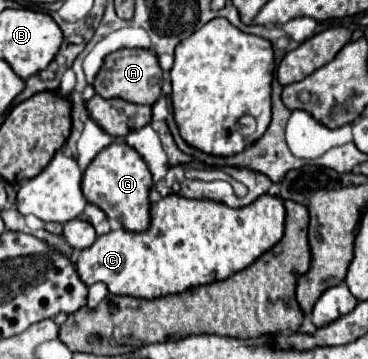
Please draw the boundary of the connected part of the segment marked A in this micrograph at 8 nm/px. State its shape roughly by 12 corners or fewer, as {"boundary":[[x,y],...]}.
{"boundary":[[150,50],[106,56],[94,90],[152,106],[162,68]]}

